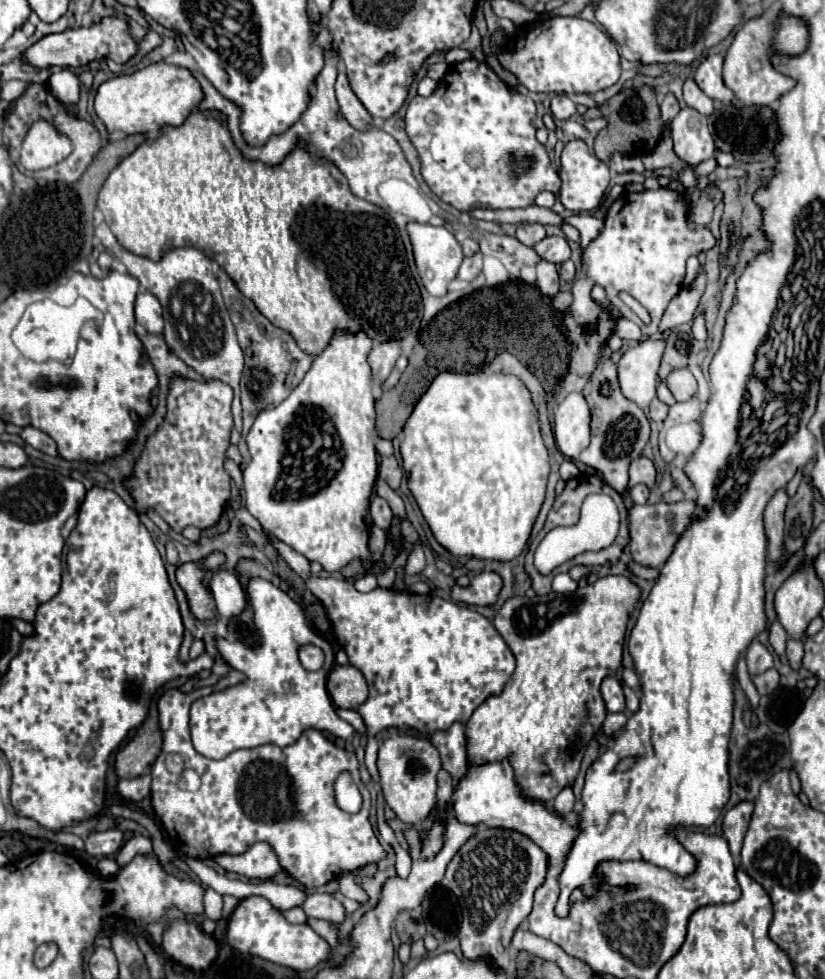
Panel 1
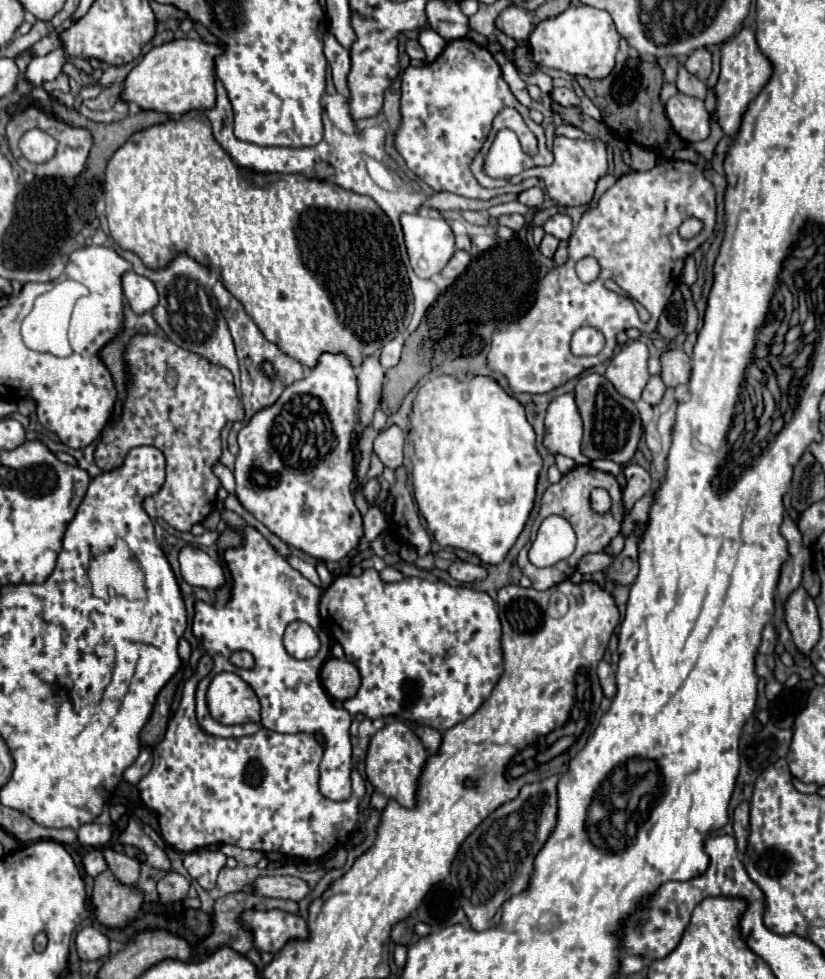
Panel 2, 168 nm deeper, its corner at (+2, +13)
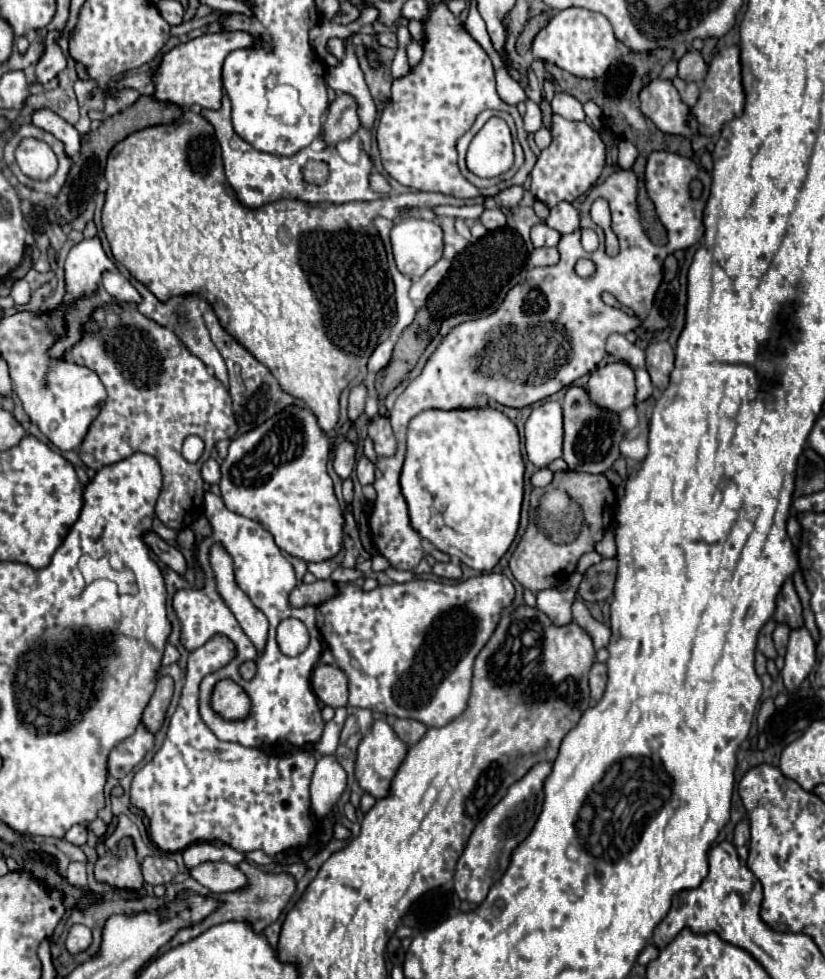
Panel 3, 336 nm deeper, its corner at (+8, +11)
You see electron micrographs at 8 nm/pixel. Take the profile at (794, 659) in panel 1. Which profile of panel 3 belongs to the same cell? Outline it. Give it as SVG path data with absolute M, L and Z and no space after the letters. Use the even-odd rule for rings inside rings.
M776 625L774 631L774 643L776 643L776 651L780 657L784 657L786 653L786 645L788 645L788 637L790 637L790 627L788 625Z

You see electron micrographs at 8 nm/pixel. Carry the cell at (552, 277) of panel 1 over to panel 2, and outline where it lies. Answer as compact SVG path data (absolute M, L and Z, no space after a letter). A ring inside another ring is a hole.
M544 235L542 245L540 245L542 255L544 255L544 257L548 257L548 259L552 259L552 257L554 257L554 253L556 253L556 247L558 247L558 239L556 239L556 237L552 237L552 235Z

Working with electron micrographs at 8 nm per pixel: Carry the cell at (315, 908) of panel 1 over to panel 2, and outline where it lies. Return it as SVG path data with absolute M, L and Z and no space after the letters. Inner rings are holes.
M288 875L258 877L252 885L256 887L256 893L262 897L292 899L292 901L302 901L312 891L312 887L304 879L288 877Z

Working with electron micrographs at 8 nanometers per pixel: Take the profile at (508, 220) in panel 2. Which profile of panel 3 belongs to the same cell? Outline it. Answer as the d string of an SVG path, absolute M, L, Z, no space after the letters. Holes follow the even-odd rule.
M486 209L482 215L480 215L480 219L478 219L486 229L500 229L500 227L504 227L506 225L506 215L500 211L500 209Z

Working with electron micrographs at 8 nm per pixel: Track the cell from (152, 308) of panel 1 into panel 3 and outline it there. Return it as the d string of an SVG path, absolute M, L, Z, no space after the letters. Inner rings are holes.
M106 271L102 275L102 285L120 303L134 303L136 305L142 301L140 293L132 287L132 283L120 271Z

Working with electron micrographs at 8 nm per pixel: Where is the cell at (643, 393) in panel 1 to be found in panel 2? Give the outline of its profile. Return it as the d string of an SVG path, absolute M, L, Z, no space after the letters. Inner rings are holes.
M628 341L622 349L612 357L606 377L612 381L616 391L632 401L638 401L648 379L648 359L650 351L642 341Z

